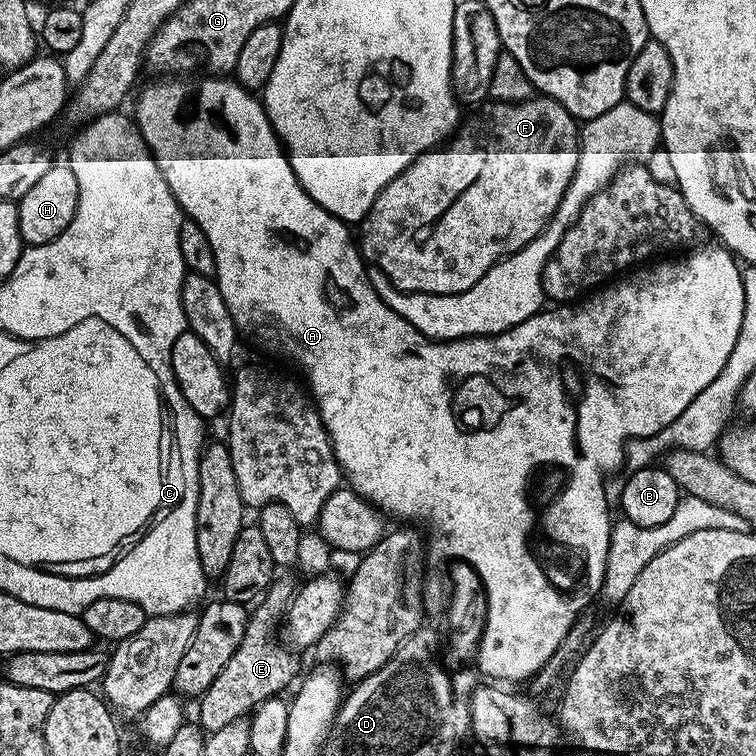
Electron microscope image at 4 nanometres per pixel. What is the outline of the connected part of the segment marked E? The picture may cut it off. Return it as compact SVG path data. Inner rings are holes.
M279 580L269 587L263 599L255 605L257 608L251 609L246 634L242 634L242 642L238 650L234 650L234 658L230 658L230 662L222 666L222 674L218 674L218 678L210 682L204 695L199 697L198 723L205 733L217 732L222 730L222 726L230 726L230 722L245 719L263 700L279 697L283 693L280 691L292 679L297 679L296 671L300 668L299 662L296 661L297 653L289 650L278 639L278 625L285 615L294 588L286 581Z

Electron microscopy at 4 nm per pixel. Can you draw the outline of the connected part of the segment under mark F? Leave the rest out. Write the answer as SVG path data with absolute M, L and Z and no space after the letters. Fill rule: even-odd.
M543 94L533 95L531 100L523 100L521 104L501 104L488 102L484 109L472 121L461 123L458 131L443 146L437 146L430 152L423 152L398 178L394 178L374 198L374 206L370 206L367 217L358 225L358 247L361 256L371 267L382 270L386 278L398 290L403 292L421 292L422 294L458 294L462 290L470 290L474 282L504 259L504 257L522 250L550 221L558 210L566 190L572 185L574 170L578 166L578 121L567 112L559 102Z

